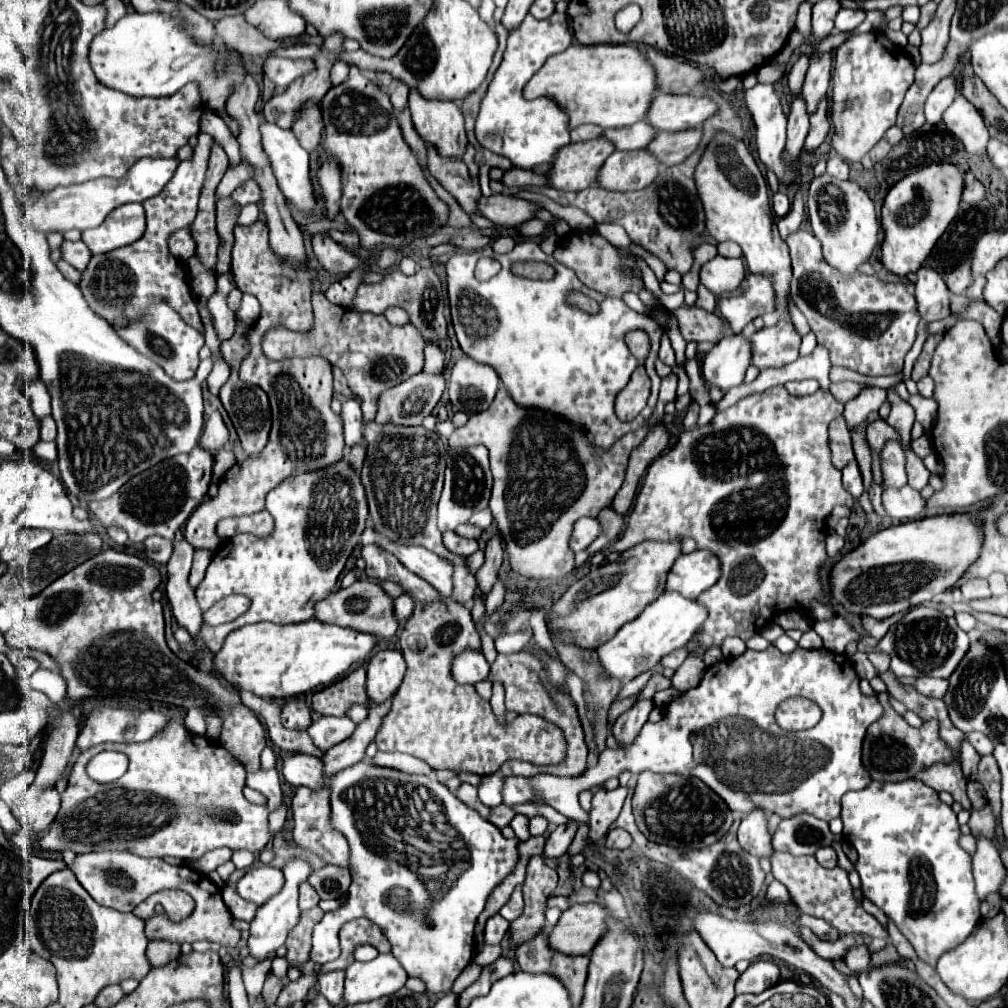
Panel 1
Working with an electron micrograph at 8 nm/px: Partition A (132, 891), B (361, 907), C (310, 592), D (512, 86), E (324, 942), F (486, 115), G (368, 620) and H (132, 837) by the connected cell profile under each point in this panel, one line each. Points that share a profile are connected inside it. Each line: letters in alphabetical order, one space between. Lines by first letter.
A
B E
C
D F
G
H

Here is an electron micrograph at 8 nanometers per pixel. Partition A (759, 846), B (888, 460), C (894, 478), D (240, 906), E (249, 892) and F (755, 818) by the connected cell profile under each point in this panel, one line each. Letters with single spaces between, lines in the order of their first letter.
A F
B C
D
E

